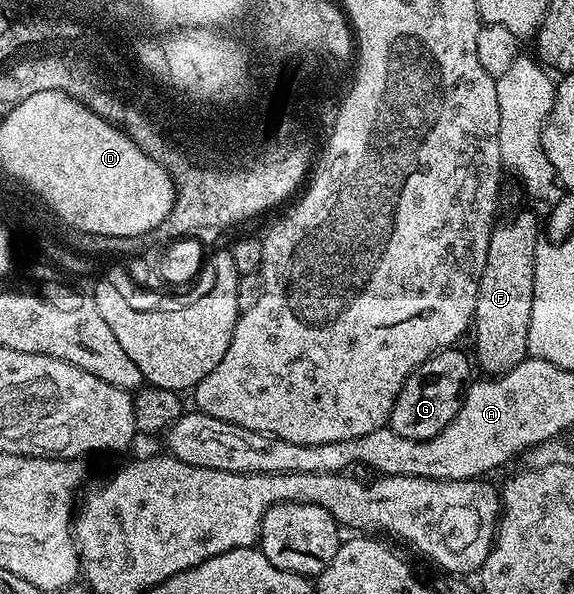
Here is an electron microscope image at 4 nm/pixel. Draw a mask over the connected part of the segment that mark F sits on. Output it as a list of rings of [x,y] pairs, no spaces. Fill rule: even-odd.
[[[528,209],[505,221],[503,218],[492,230],[490,247],[486,251],[486,267],[482,267],[482,279],[478,283],[478,303],[472,316],[474,333],[476,329],[474,361],[479,368],[481,365],[485,369],[485,374],[499,375],[510,371],[528,356],[537,244],[536,217]]]

